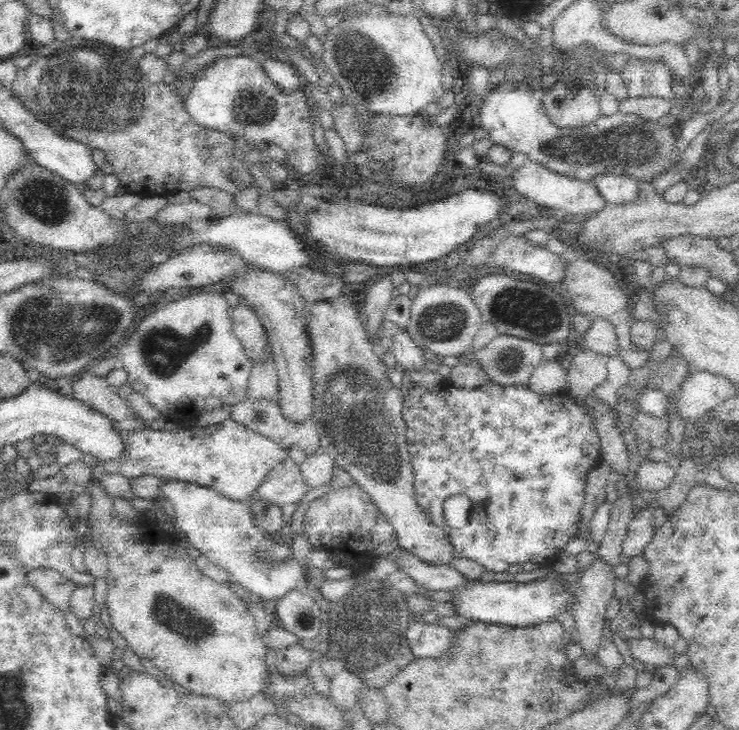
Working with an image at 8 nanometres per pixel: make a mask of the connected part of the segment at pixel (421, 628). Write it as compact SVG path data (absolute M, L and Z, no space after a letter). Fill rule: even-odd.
M409 619L404 630L404 641L415 658L442 654L450 646L452 631L448 628Z

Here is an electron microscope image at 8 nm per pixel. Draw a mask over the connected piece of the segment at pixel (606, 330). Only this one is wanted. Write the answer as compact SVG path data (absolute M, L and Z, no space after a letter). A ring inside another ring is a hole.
M596 316L590 318L590 327L583 334L583 348L598 354L615 353L617 346L616 327L608 318Z

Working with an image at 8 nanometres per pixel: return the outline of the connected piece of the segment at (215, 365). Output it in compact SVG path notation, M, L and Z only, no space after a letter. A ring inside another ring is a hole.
M192 292L186 298L180 296L176 300L168 300L168 304L162 308L152 308L154 312L150 312L146 306L140 320L122 334L120 344L115 349L118 365L126 373L127 388L140 396L151 410L160 412L160 415L179 408L182 403L188 406L196 401L196 392L214 394L221 406L232 407L247 400L252 360L233 333L229 306L220 294L214 292Z

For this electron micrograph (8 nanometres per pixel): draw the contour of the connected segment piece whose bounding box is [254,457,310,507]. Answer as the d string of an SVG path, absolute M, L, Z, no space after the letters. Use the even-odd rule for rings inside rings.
M287 457L283 462L274 466L254 495L261 496L268 502L275 502L282 507L288 503L297 504L309 490L302 470L290 457Z

